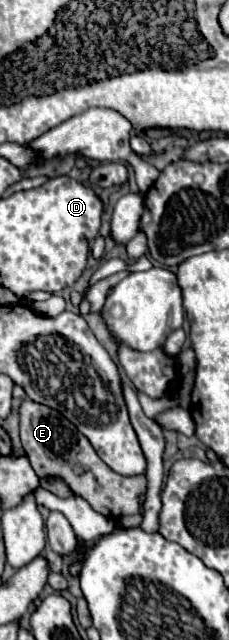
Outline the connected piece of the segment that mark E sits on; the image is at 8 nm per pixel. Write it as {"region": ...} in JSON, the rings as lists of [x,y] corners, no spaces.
{"region":[[[29,398],[23,400],[19,408],[21,420],[21,444],[23,450],[39,478],[57,476],[63,478],[69,488],[85,498],[93,510],[107,518],[121,518],[141,512],[141,496],[147,492],[147,478],[121,478],[121,474],[113,472],[93,450],[89,440],[53,408],[33,402]]]}

